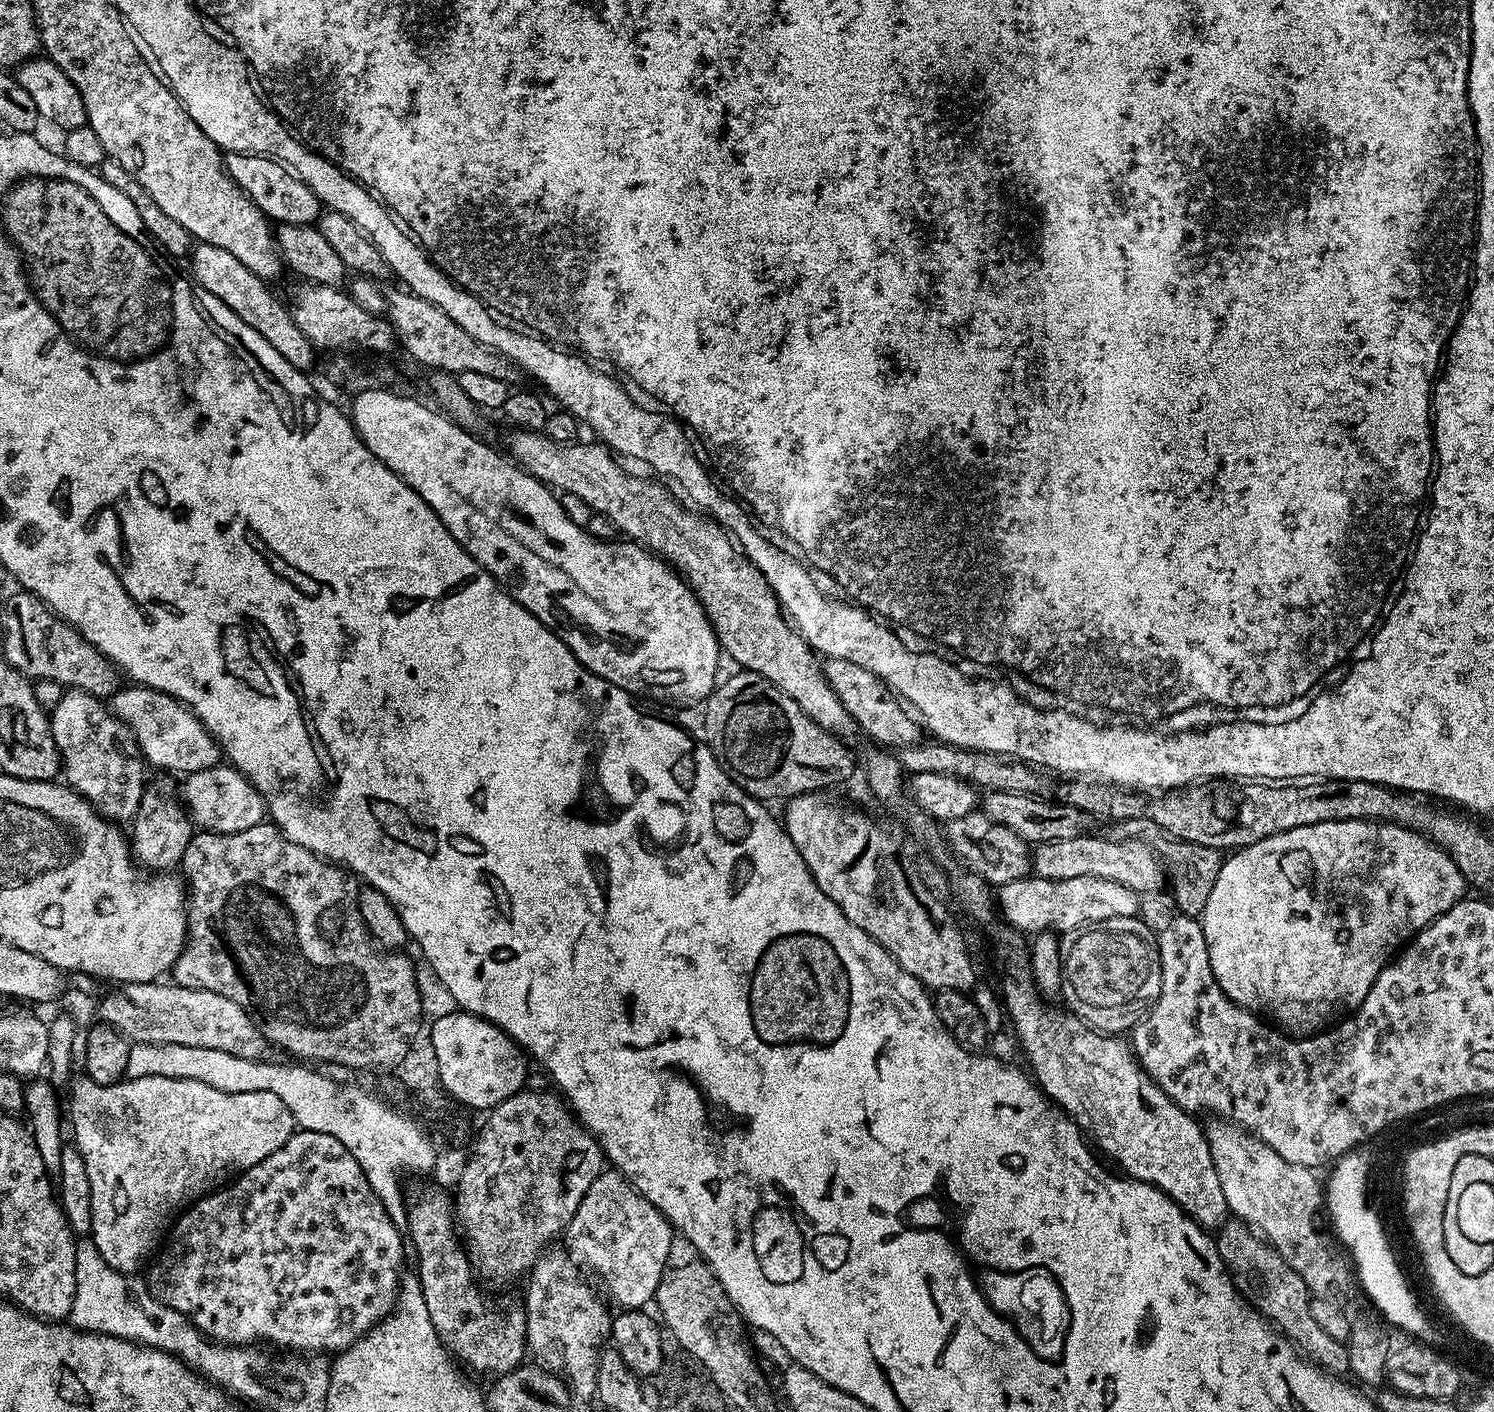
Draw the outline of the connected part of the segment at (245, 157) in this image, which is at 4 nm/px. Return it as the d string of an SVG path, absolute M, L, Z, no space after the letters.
M229 152L224 156L224 169L230 178L262 210L269 221L280 224L310 224L319 221L320 199L306 186L295 172L279 160L254 152Z

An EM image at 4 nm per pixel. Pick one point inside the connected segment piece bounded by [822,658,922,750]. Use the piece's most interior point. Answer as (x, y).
(874, 708)

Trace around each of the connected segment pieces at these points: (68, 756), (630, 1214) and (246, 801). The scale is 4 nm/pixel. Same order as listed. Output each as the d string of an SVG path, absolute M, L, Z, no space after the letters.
M79 690L65 691L65 696L50 708L50 723L52 737L56 748L60 751L62 761L62 776L69 788L85 796L92 803L93 808L109 822L131 821L136 815L139 803L142 802L146 787L144 768L146 764L138 755L136 738L132 735L128 725L124 724L91 692Z
M608 1168L584 1194L562 1240L572 1263L598 1274L609 1296L627 1310L643 1309L655 1299L675 1236L668 1219L619 1171Z
M221 762L215 768L189 772L183 780L182 804L197 829L225 836L238 834L242 830L250 830L250 826L265 823L266 809L258 790L238 769L227 763Z

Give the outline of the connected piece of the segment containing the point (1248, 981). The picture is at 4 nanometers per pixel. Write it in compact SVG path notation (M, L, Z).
M1331 820L1310 826L1298 826L1294 830L1274 834L1257 844L1233 851L1220 867L1220 873L1210 890L1210 898L1206 898L1202 913L1204 937L1210 954L1210 970L1220 989L1238 1006L1275 1022L1285 1033L1297 1038L1310 1036L1355 1012L1366 998L1366 994L1370 994L1370 986L1374 986L1385 964L1389 963L1417 932L1421 932L1426 925L1465 899L1464 888L1466 889L1465 878L1450 858L1450 854L1446 854L1444 849L1439 848L1433 840L1420 832L1379 820Z

